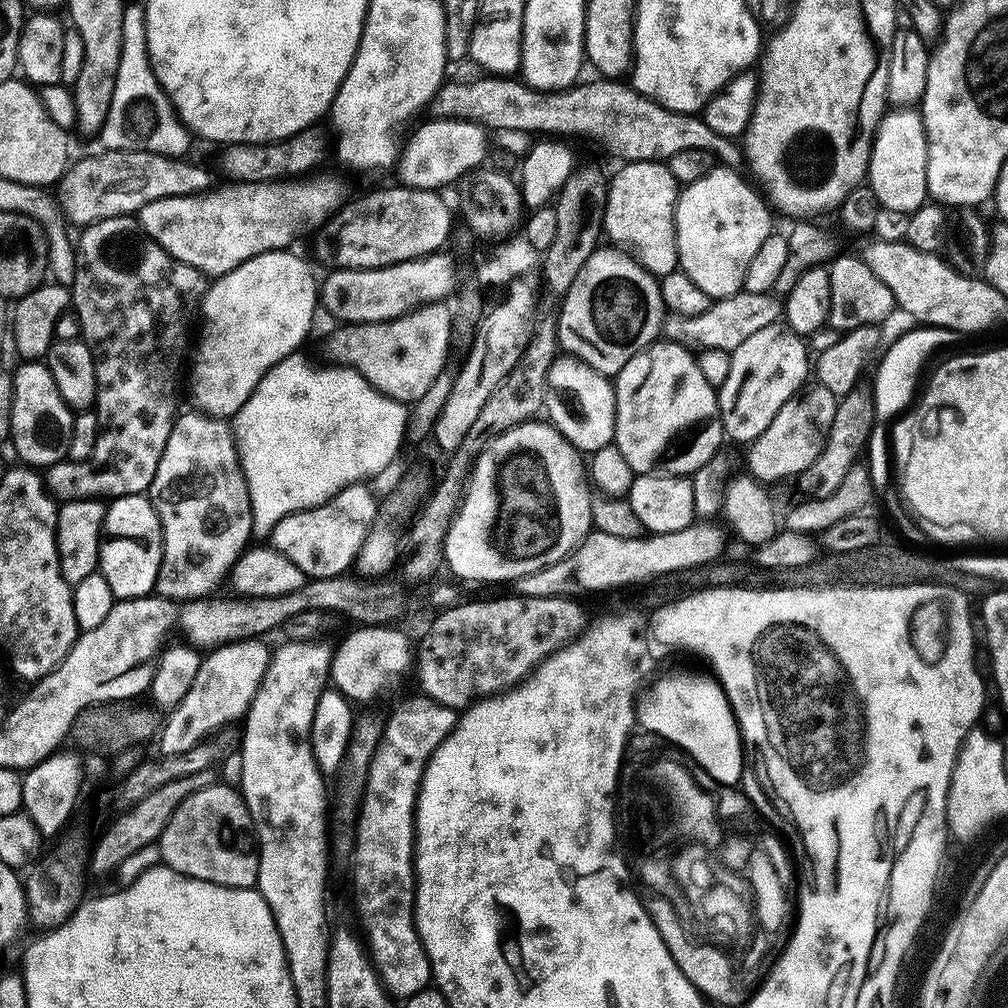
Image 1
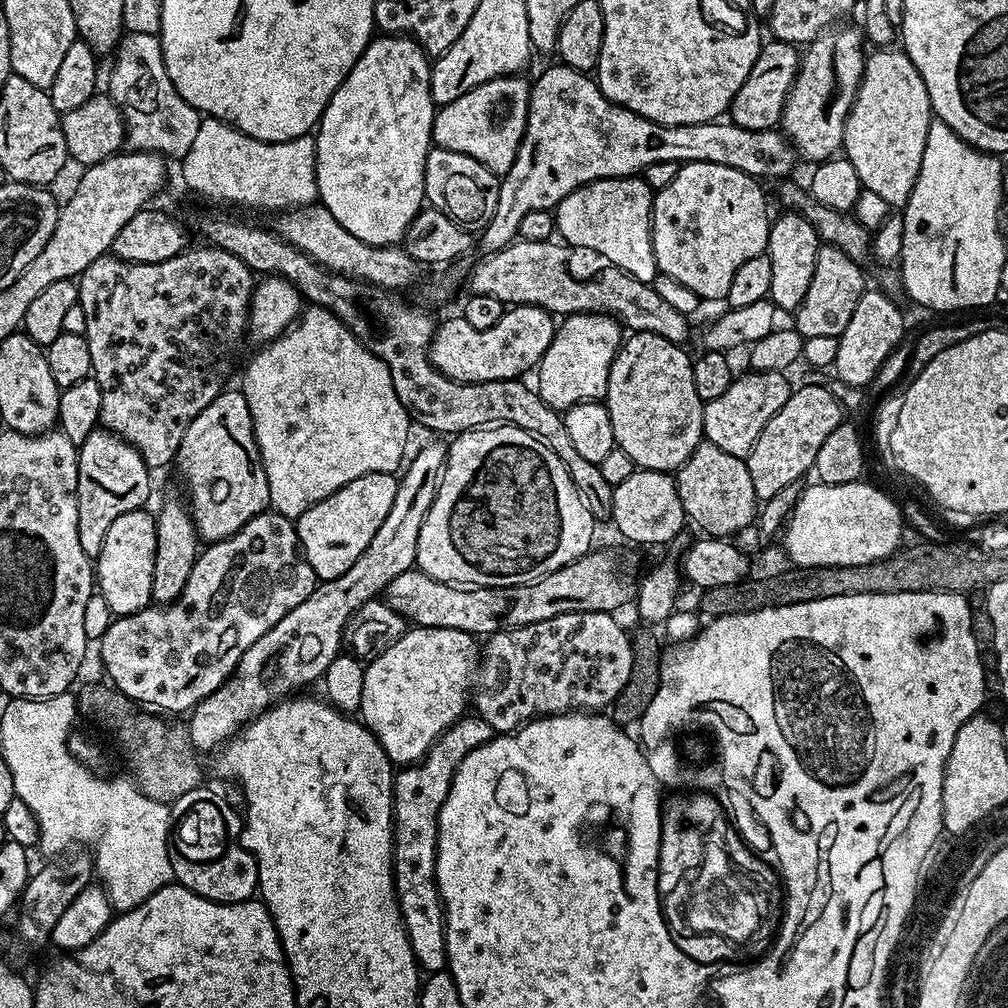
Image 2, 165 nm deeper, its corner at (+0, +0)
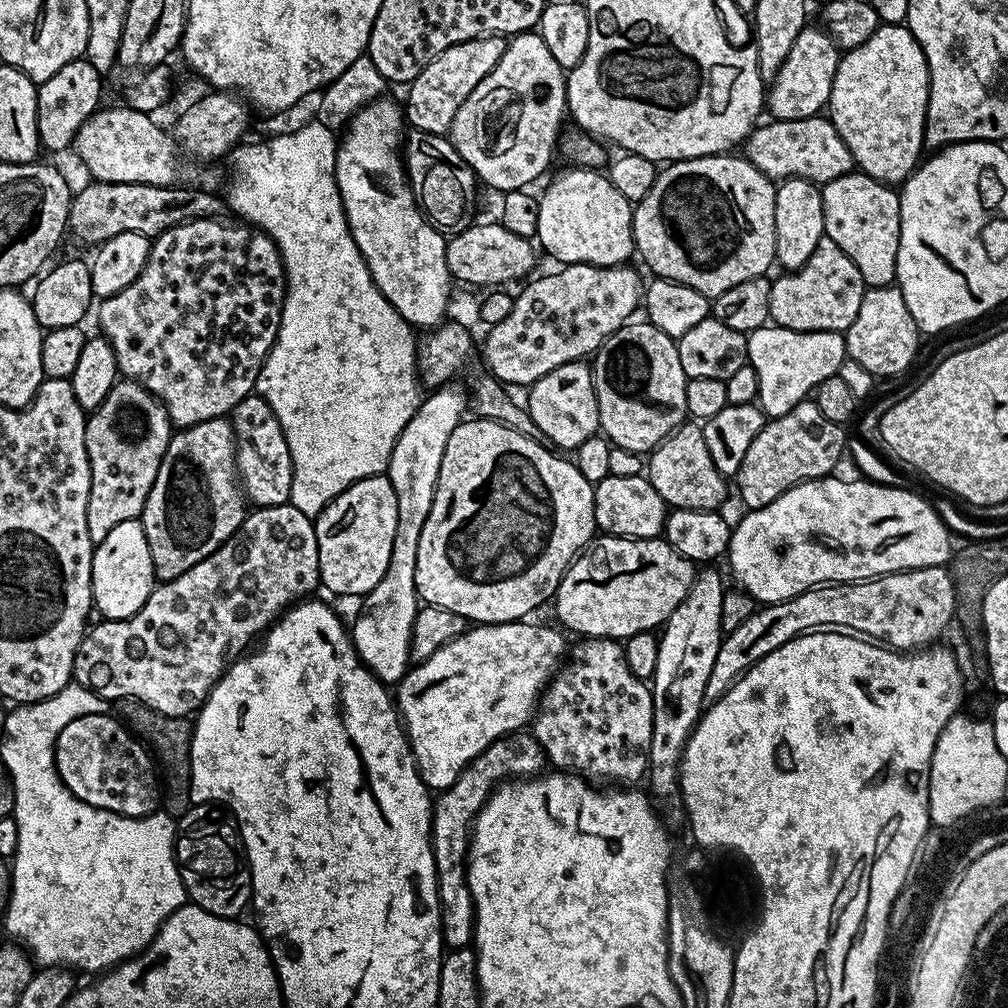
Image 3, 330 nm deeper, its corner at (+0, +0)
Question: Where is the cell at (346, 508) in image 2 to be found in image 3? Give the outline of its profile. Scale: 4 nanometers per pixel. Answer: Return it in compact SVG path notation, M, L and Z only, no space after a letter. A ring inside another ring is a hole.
M387 475L371 476L350 485L322 509L314 523L318 538L320 584L328 587L336 596L367 596L370 590L374 590L374 586L378 586L378 582L382 582L382 574L386 574L386 566L390 566L394 530L398 527L398 498L394 498L394 486L388 481Z

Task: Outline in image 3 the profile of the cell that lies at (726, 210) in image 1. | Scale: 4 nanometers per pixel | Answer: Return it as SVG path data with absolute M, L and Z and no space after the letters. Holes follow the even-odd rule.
M721 154L719 156L699 156L693 160L677 160L675 162L669 163L668 168L659 173L654 182L654 186L650 186L650 194L646 194L646 198L642 198L642 202L638 205L635 205L633 214L632 214L632 237L636 243L636 252L638 256L641 256L642 259L648 263L648 268L652 271L652 274L655 274L659 279L662 280L673 280L674 282L682 282L686 286L694 286L694 290L698 290L702 293L703 296L709 298L715 298L726 294L726 290L730 290L730 286L738 286L738 282L746 282L750 278L758 278L759 276L765 275L769 270L768 267L773 267L776 264L776 235L774 234L774 198L776 197L777 185L773 181L769 180L766 174L762 174L758 169L750 163L743 155L737 154L737 156L732 156L736 154Z

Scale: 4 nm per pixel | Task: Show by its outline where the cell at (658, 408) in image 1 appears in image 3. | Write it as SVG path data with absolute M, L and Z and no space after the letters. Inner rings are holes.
M629 322L602 342L591 361L592 381L598 398L600 432L615 447L641 454L651 453L686 420L688 375L682 370L677 341L647 322Z

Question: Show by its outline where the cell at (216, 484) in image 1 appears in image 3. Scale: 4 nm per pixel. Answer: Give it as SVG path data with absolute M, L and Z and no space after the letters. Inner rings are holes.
M253 394L242 398L242 402L238 402L238 406L230 414L230 419L232 432L236 435L236 470L245 497L251 503L253 500L256 508L269 508L289 503L294 466L290 458L290 446L286 444L286 434L278 422L278 418L274 418L274 410L270 410L270 406L266 406L266 402L261 396Z

